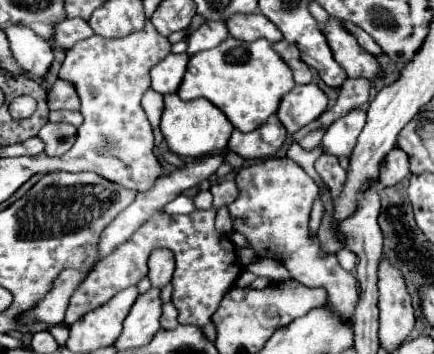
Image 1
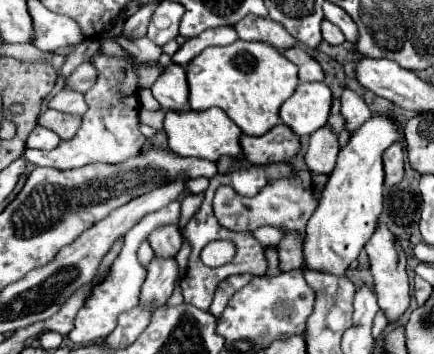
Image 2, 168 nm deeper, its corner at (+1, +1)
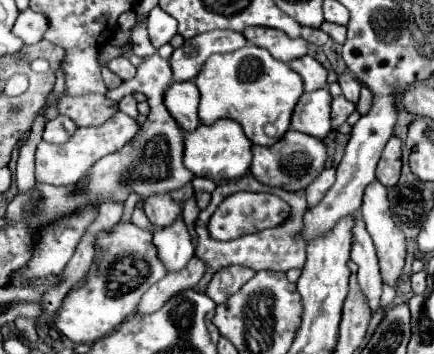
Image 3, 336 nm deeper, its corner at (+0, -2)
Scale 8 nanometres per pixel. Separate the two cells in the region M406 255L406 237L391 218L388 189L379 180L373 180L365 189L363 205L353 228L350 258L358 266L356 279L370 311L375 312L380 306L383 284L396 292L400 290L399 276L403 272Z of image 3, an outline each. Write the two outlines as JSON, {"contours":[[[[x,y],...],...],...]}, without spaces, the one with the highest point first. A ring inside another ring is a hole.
{"contours":[[[[373,180],[373,183],[365,189],[359,217],[365,223],[366,230],[373,240],[382,282],[398,292],[401,286],[399,276],[403,272],[407,255],[406,237],[391,218],[388,189],[379,180]]],[[[357,216],[353,228],[350,260],[353,260],[358,266],[356,279],[362,295],[365,296],[366,304],[368,304],[370,311],[375,312],[380,306],[384,283],[381,279],[373,240],[359,216]]]]}

